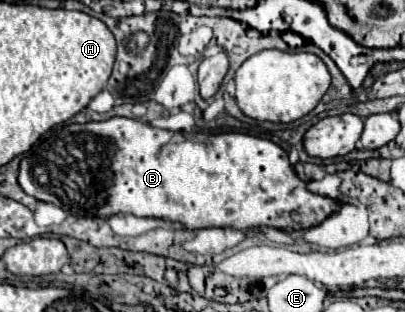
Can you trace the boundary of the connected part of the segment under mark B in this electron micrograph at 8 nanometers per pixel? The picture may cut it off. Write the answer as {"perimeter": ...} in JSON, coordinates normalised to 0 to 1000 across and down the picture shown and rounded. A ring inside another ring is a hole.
{"perimeter":[[[269,378],[254,391],[210,391],[210,397],[170,397],[170,404],[141,404],[131,417],[121,417],[96,462],[86,462],[86,474],[77,474],[77,487],[67,500],[52,506],[52,532],[47,532],[47,590],[52,603],[72,622],[86,628],[101,647],[126,647],[146,667],[156,667],[170,686],[205,686],[205,692],[230,692],[230,699],[274,699],[289,686],[328,686],[338,699],[388,699],[388,705],[412,705],[412,712],[447,712],[462,737],[486,737],[486,731],[575,731],[575,737],[595,737],[595,744],[620,744],[630,731],[659,724],[659,731],[689,731],[689,737],[758,737],[773,731],[783,718],[793,718],[807,692],[817,692],[822,679],[832,679],[842,667],[842,647],[812,635],[812,628],[793,628],[793,622],[773,622],[758,603],[758,583],[743,577],[728,551],[728,538],[714,526],[709,487],[674,462],[669,449],[649,449],[649,442],[630,442],[615,429],[590,429],[590,423],[551,423],[551,429],[506,429],[506,423],[417,423],[417,417],[398,417],[398,410],[378,410],[373,397],[353,397],[348,385],[333,378]]]}

